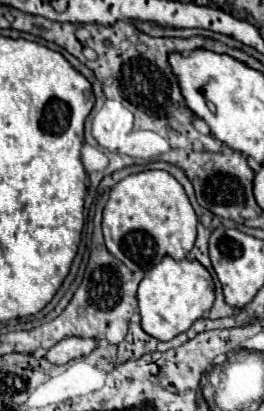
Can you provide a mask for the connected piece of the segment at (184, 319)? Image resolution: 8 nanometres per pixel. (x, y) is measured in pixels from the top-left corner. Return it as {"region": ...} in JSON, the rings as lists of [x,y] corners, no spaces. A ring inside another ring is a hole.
{"region":[[[164,255],[156,267],[148,269],[138,285],[138,307],[142,315],[142,329],[160,339],[168,341],[174,335],[190,329],[190,325],[204,317],[214,303],[214,281],[208,269],[194,259],[174,259]]]}

